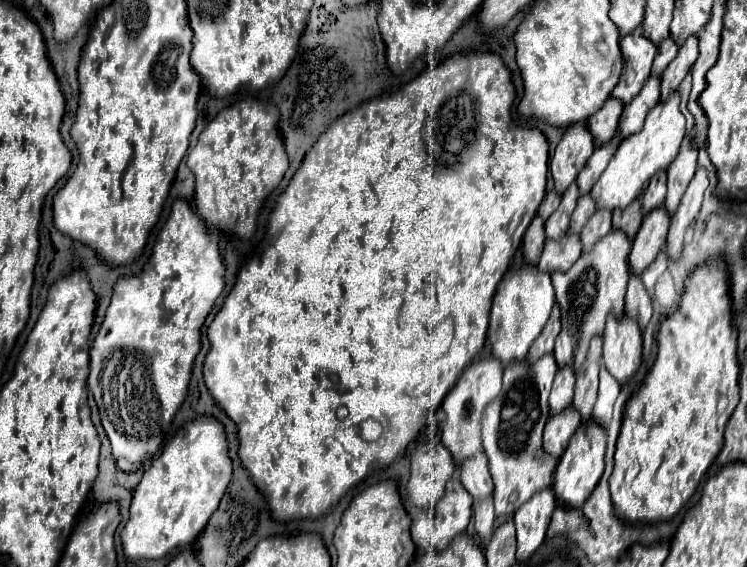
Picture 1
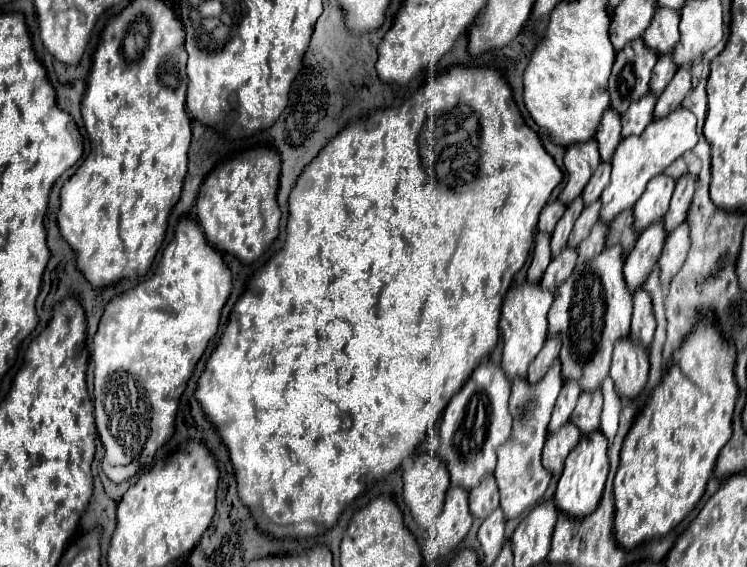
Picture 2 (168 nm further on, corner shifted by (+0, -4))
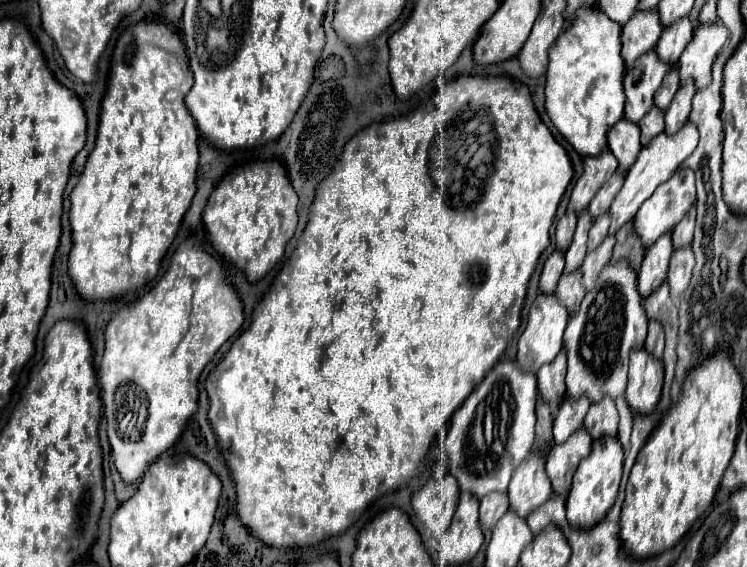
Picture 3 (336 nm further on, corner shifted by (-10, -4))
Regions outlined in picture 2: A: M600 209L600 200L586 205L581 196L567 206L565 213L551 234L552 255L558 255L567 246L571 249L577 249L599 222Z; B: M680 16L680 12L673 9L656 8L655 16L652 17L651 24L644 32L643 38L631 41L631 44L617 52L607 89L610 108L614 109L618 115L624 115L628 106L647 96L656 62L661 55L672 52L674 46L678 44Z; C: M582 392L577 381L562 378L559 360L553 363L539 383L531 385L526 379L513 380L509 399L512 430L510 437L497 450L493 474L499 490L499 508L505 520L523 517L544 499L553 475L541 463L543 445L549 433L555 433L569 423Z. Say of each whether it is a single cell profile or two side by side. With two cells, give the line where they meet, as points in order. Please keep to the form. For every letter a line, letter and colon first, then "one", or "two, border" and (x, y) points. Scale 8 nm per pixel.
A: two, border (586, 205), (573, 224), (568, 236), (567, 245)
B: two, border (643, 38), (643, 42), (658, 58)
C: two, border (565, 381), (560, 387), (547, 424), (546, 428), (549, 432)

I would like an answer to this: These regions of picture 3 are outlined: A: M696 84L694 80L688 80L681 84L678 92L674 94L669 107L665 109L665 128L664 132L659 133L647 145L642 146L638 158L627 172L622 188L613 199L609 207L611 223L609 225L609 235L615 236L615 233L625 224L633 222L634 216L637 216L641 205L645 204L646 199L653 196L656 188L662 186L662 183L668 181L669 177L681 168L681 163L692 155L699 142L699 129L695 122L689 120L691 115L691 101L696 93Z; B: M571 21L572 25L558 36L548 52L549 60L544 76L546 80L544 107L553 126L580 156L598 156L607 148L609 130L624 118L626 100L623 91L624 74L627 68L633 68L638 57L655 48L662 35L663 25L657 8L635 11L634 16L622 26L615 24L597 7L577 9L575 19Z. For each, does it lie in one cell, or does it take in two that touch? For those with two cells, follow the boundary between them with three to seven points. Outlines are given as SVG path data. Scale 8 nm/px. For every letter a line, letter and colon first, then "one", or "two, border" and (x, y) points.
A: two, border (688, 120), (671, 134), (662, 132)
B: two, border (621, 26), (620, 53), (626, 68)

